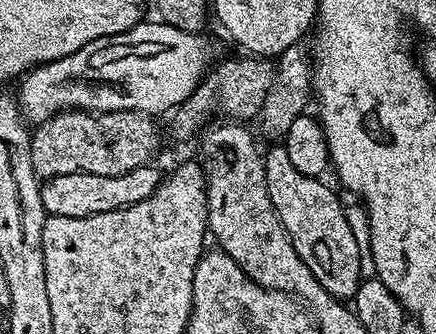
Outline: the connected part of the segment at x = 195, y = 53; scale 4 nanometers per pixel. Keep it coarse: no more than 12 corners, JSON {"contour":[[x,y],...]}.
{"contour":[[146,19],[35,65],[16,104],[169,114],[208,72],[202,35]]}

